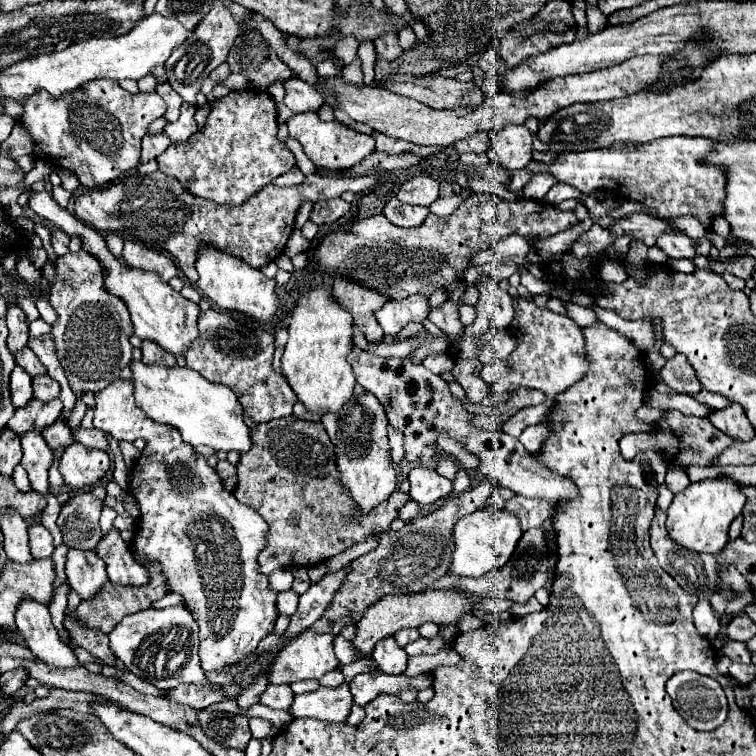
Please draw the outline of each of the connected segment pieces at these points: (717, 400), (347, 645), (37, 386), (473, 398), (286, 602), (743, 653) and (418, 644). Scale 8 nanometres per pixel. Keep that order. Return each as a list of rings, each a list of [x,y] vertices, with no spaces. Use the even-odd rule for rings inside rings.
[[[701,390],[695,396],[697,396],[697,402],[703,402],[703,404],[707,404],[711,408],[725,408],[729,404],[727,400],[723,400],[723,396],[715,396],[715,394],[707,392],[707,390]]]
[[[337,634],[333,638],[333,648],[335,648],[335,654],[337,654],[341,664],[351,664],[353,660],[365,658],[365,656],[355,656],[355,648],[351,648],[351,642],[345,640],[341,634]]]
[[[41,374],[33,378],[33,396],[39,400],[53,400],[59,396],[59,384],[49,376],[49,374]]]
[[[457,358],[451,370],[455,382],[461,384],[461,388],[465,390],[469,404],[479,404],[489,394],[489,386],[481,378],[481,368],[483,364],[477,358]]]
[[[287,590],[287,592],[281,592],[277,596],[277,610],[279,614],[285,614],[285,616],[292,616],[299,604],[299,595],[293,592],[293,590]]]
[[[729,640],[725,642],[723,650],[719,654],[725,654],[729,656],[733,662],[743,662],[743,664],[751,664],[751,654],[747,652],[747,646],[745,642],[735,642],[735,640]]]
[[[441,636],[433,638],[433,640],[427,640],[427,638],[419,638],[411,644],[405,646],[405,652],[407,656],[415,656],[415,654],[437,654],[439,650],[445,648],[445,640]]]

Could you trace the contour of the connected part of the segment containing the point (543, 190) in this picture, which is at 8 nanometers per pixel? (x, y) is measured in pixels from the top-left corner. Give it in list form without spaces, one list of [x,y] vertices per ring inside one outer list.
[[[536,174],[522,189],[522,197],[525,199],[542,200],[549,189],[556,184],[557,181],[551,174]]]

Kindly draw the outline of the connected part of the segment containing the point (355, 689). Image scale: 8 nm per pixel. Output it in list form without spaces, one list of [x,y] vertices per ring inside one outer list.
[[[375,672],[375,674],[355,676],[353,682],[349,684],[349,692],[353,694],[353,704],[365,706],[377,694],[383,694],[383,692],[385,694],[399,694],[407,686],[415,686],[417,690],[423,690],[423,688],[429,688],[431,684],[433,684],[433,678],[427,676],[427,674],[407,678],[403,674],[389,676],[389,674],[383,674],[383,672]]]

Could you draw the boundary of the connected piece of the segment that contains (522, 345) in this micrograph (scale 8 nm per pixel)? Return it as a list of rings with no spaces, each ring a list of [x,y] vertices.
[[[517,294],[517,300],[513,300],[513,308],[515,308],[515,318],[513,318],[513,322],[511,322],[511,326],[509,326],[509,330],[511,330],[511,334],[513,334],[513,338],[517,340],[517,348],[509,354],[509,358],[505,358],[503,362],[501,362],[501,366],[499,366],[499,360],[495,362],[497,364],[497,380],[491,384],[491,394],[493,394],[493,398],[495,398],[495,406],[499,408],[501,404],[505,404],[507,402],[507,396],[511,396],[517,388],[533,388],[533,390],[541,390],[549,400],[553,400],[555,396],[557,396],[557,392],[563,392],[563,390],[567,390],[573,382],[577,382],[579,378],[583,378],[583,374],[585,374],[585,370],[587,370],[587,358],[585,358],[585,344],[583,344],[583,334],[581,334],[581,328],[569,318],[569,316],[563,316],[563,314],[555,314],[555,312],[551,312],[551,310],[547,310],[547,308],[539,308],[533,300],[527,300],[527,298],[523,298],[521,294]]]

